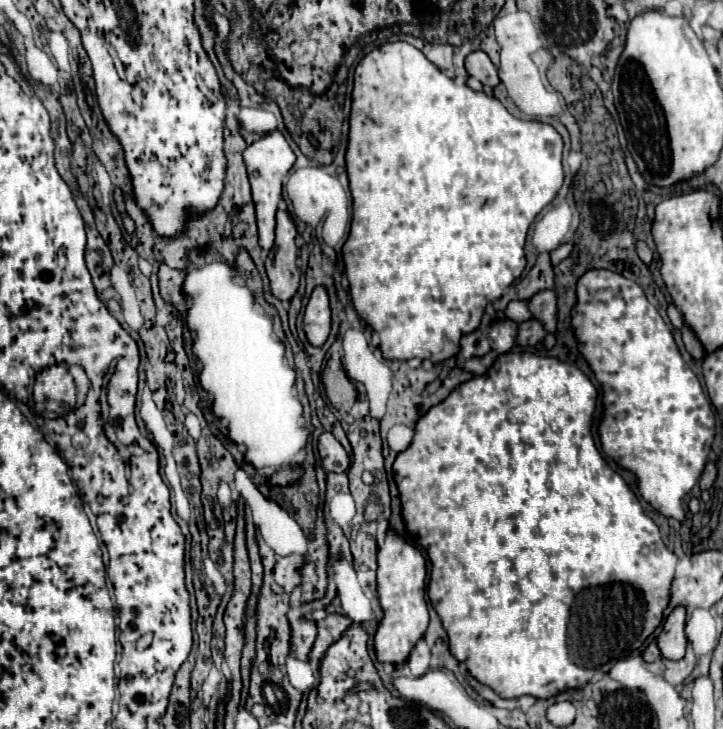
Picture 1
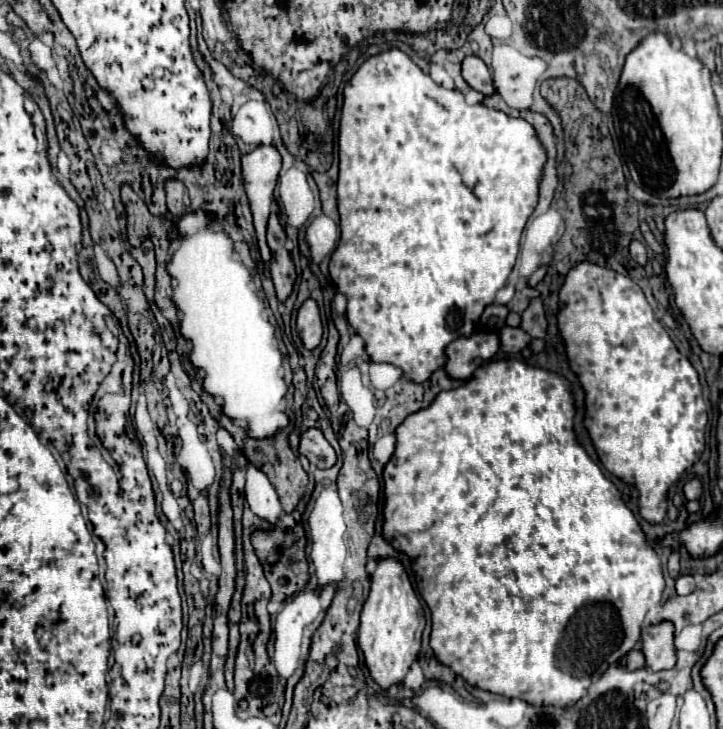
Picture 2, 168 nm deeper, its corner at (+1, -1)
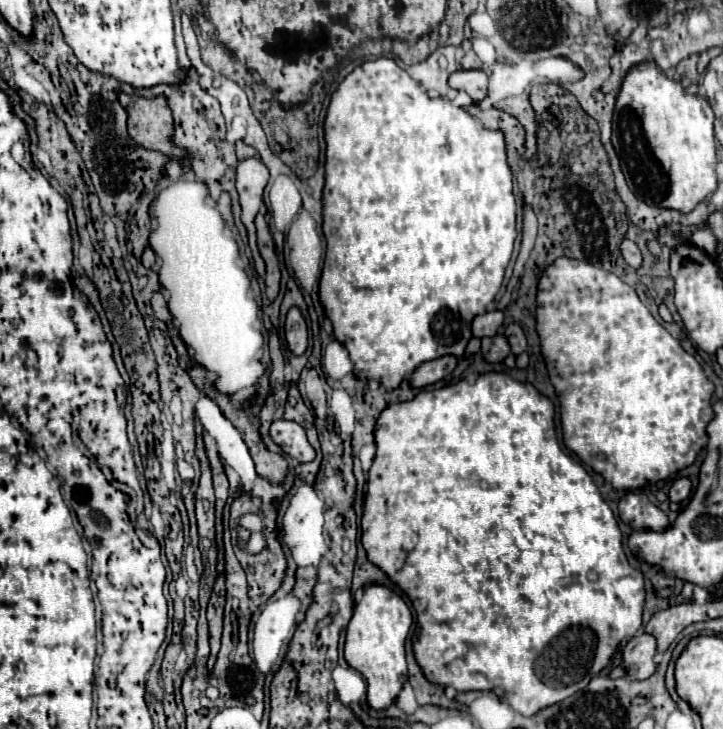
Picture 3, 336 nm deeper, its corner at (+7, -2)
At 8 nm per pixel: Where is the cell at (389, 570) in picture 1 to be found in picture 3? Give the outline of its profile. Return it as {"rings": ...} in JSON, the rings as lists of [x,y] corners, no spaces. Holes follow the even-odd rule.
{"rings":[[[369,584],[355,604],[353,618],[347,626],[345,660],[351,668],[361,672],[367,680],[367,702],[375,710],[387,708],[395,702],[403,682],[407,680],[405,642],[413,624],[413,616],[405,600],[383,584]]]}

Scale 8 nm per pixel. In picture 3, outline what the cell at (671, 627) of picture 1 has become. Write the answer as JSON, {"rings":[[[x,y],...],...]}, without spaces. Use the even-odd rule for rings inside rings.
{"rings":[[[639,634],[627,642],[623,648],[623,666],[627,670],[627,676],[633,680],[645,680],[655,674],[655,652],[657,652],[657,640],[651,634]]]}

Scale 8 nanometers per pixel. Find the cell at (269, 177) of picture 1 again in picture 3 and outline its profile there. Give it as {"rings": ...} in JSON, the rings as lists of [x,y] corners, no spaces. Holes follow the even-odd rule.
{"rings":[[[245,158],[237,164],[237,192],[239,192],[239,200],[241,200],[241,208],[243,208],[241,220],[249,234],[249,244],[253,250],[251,254],[253,254],[256,273],[261,278],[266,274],[266,266],[257,250],[253,220],[255,220],[259,208],[263,206],[263,190],[265,190],[267,180],[269,180],[269,170],[259,158]]]}

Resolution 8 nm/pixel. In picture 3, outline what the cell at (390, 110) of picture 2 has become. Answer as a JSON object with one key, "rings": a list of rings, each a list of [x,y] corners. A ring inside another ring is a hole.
{"rings":[[[377,58],[357,66],[333,92],[325,118],[327,164],[325,164],[325,190],[323,190],[323,230],[327,238],[327,254],[319,282],[319,298],[327,316],[333,322],[333,336],[347,350],[355,364],[355,374],[365,380],[377,380],[387,390],[397,388],[409,378],[423,362],[435,360],[445,354],[463,356],[471,338],[471,322],[477,314],[487,310],[487,304],[499,292],[505,268],[511,260],[515,230],[515,196],[513,174],[507,164],[505,136],[501,130],[489,130],[477,122],[467,110],[453,106],[443,98],[429,98],[429,94],[415,82],[393,58]]]}

